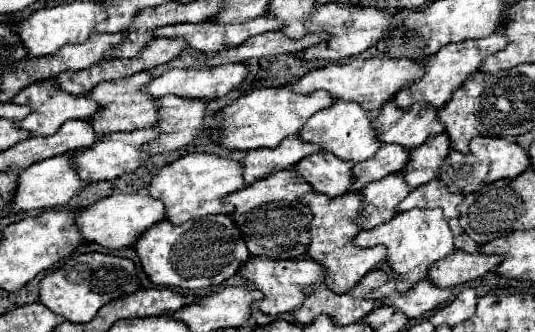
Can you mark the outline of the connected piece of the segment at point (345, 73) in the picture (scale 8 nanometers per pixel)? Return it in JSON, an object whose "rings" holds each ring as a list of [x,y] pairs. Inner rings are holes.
{"rings":[[[370,58],[370,60],[352,60],[348,64],[330,64],[324,68],[314,68],[308,74],[304,74],[298,82],[290,84],[290,90],[298,94],[312,94],[316,90],[328,92],[332,98],[342,100],[354,100],[364,110],[378,112],[382,104],[390,100],[402,86],[408,86],[412,80],[416,82],[422,76],[422,64],[412,64],[406,58],[392,60],[392,58]]]}

